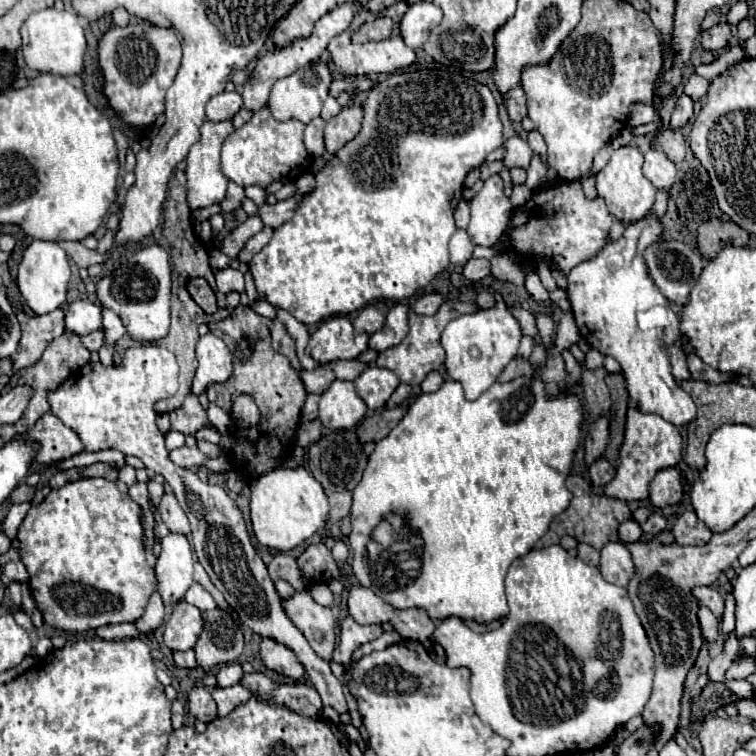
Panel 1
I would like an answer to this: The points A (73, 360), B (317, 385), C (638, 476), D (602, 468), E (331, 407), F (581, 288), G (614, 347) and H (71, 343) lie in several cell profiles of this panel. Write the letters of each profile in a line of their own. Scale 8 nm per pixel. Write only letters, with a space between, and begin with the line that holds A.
A H
B
C
D
E
F G

